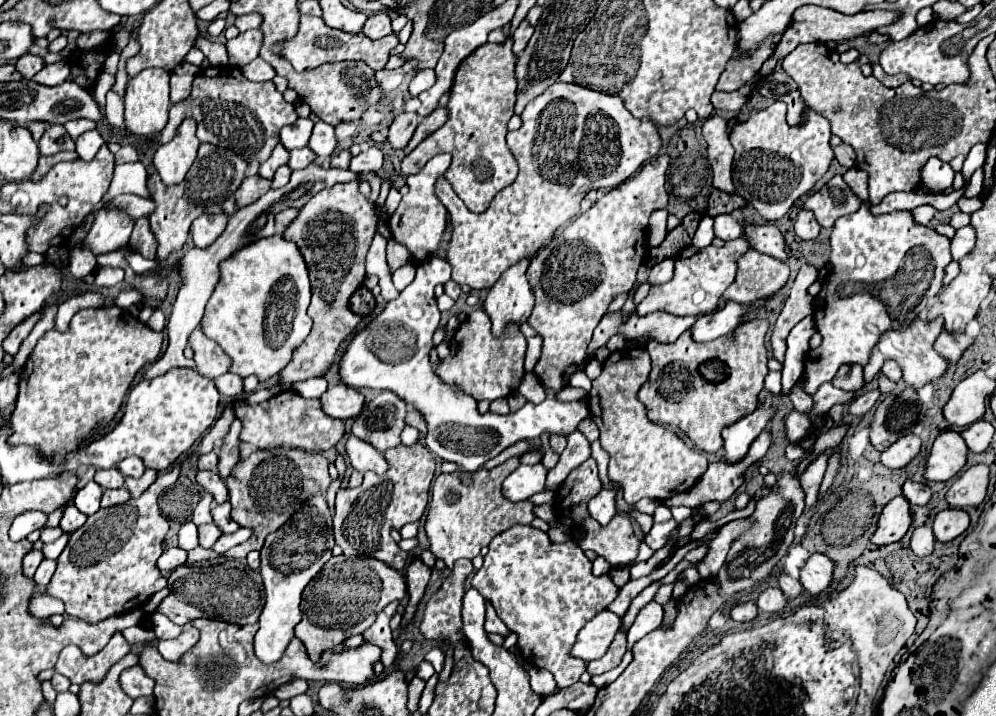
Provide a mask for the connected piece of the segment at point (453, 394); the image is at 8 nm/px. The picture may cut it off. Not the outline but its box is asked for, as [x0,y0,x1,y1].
[338,254,588,472]

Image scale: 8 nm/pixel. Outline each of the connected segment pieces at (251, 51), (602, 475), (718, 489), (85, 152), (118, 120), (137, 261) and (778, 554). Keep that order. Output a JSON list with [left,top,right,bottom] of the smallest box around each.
[[226,30,262,68],[591,440,618,491],[662,430,770,508],[76,130,104,160],[104,90,126,130],[128,252,160,274],[716,472,804,596]]

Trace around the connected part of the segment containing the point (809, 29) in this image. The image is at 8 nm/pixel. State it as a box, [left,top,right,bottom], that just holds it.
[760,6,900,76]

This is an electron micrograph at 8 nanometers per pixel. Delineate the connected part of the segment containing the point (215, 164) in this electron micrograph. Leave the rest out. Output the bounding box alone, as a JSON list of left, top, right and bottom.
[148,144,248,260]

